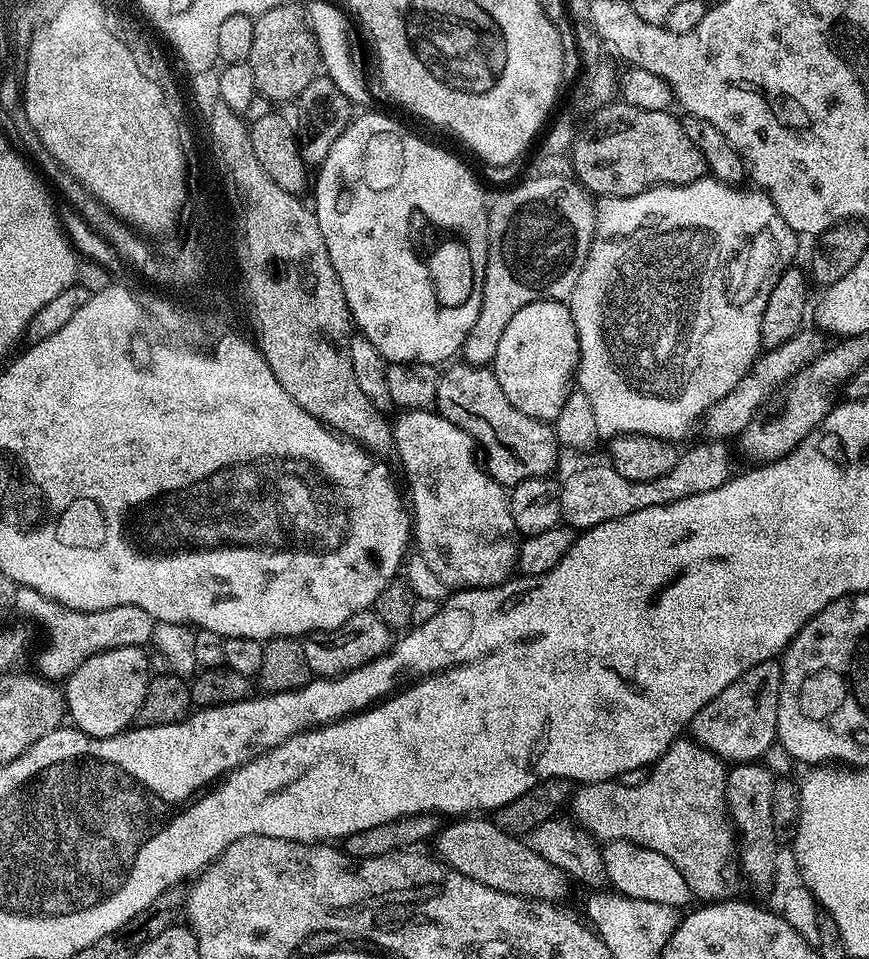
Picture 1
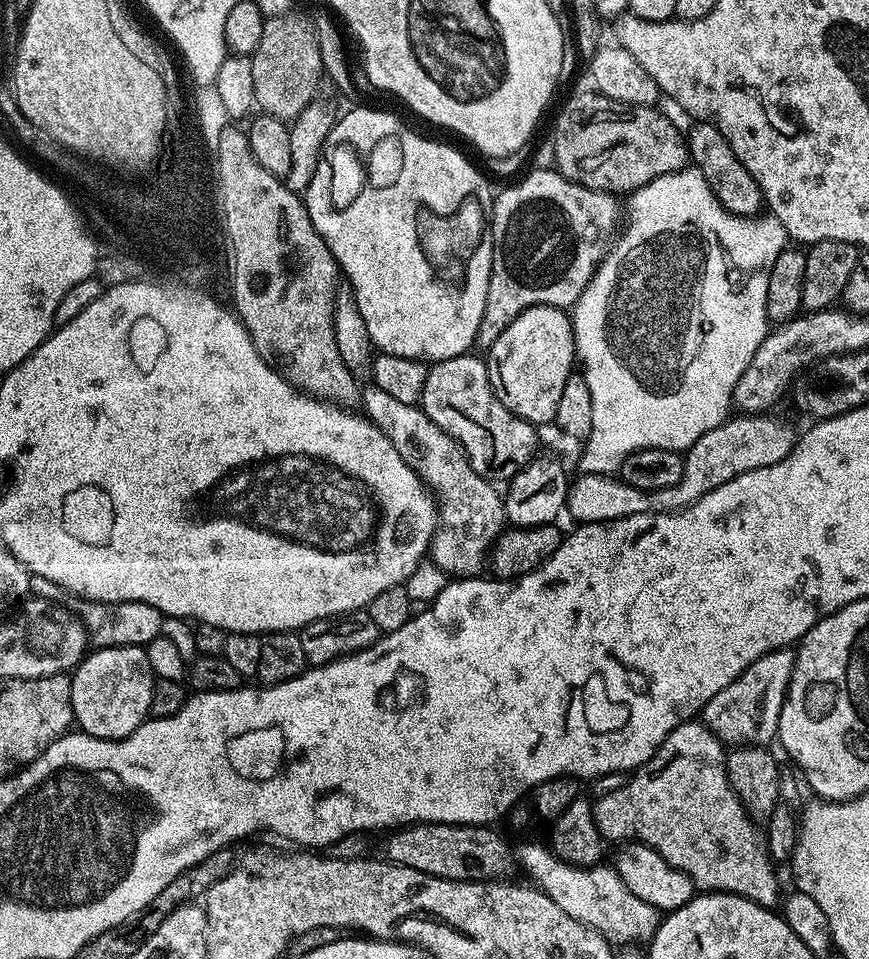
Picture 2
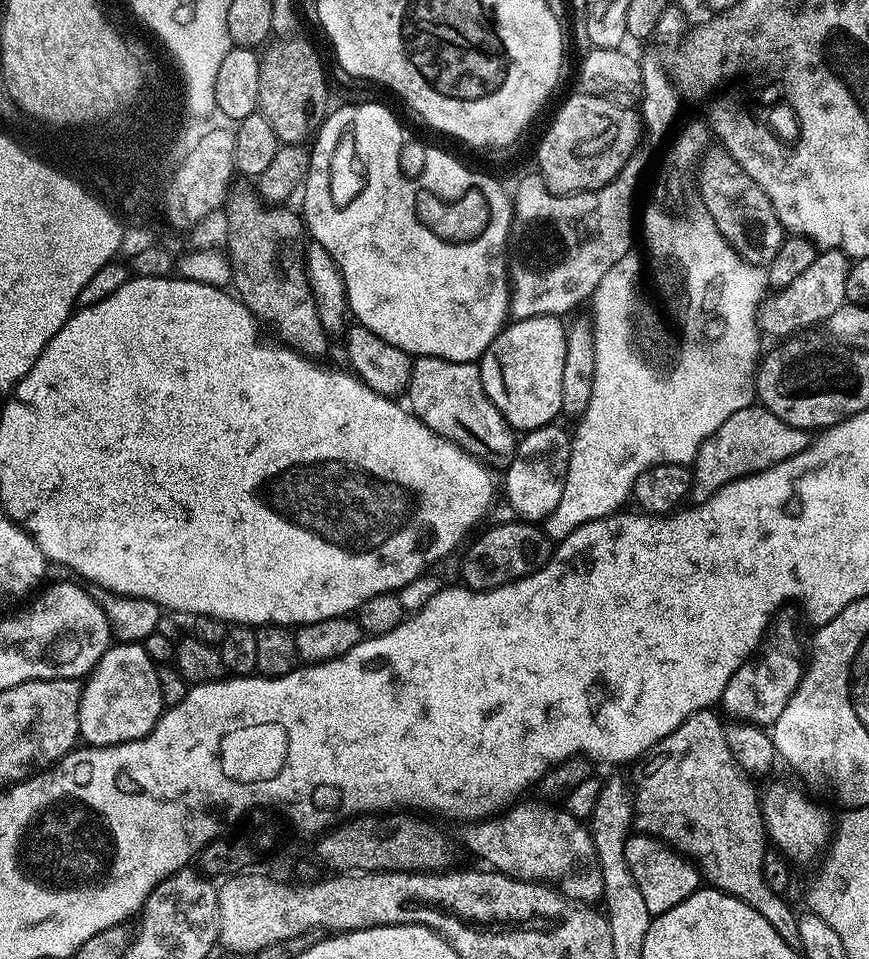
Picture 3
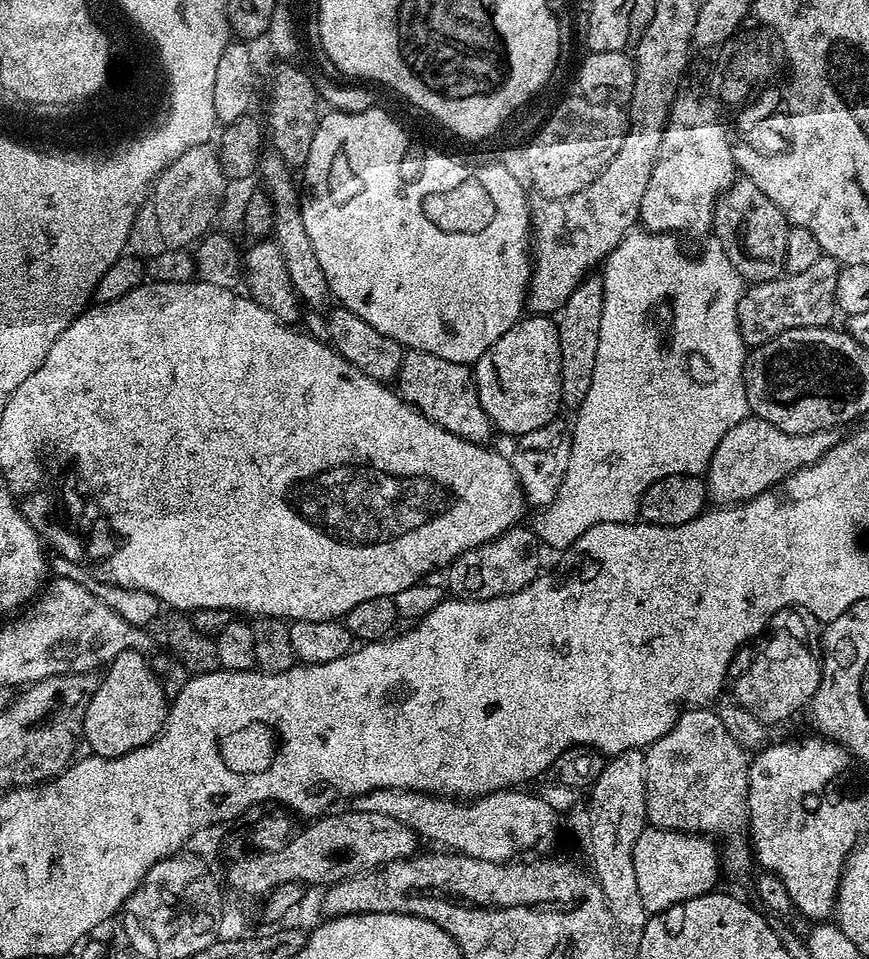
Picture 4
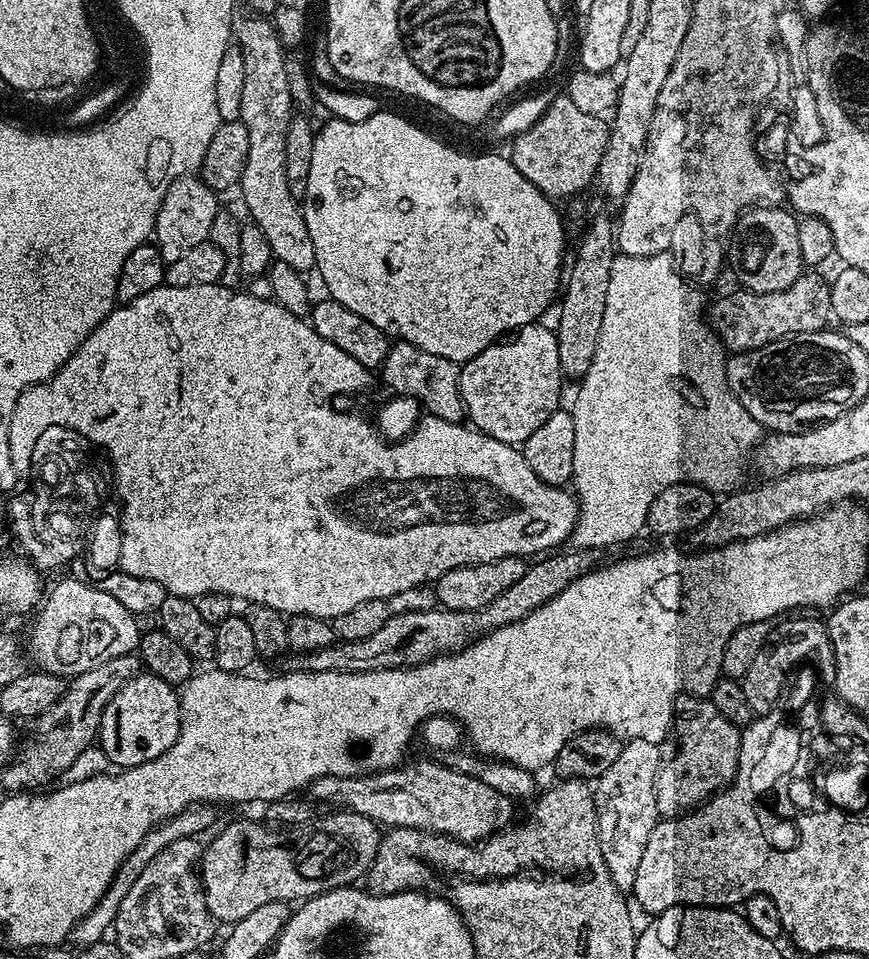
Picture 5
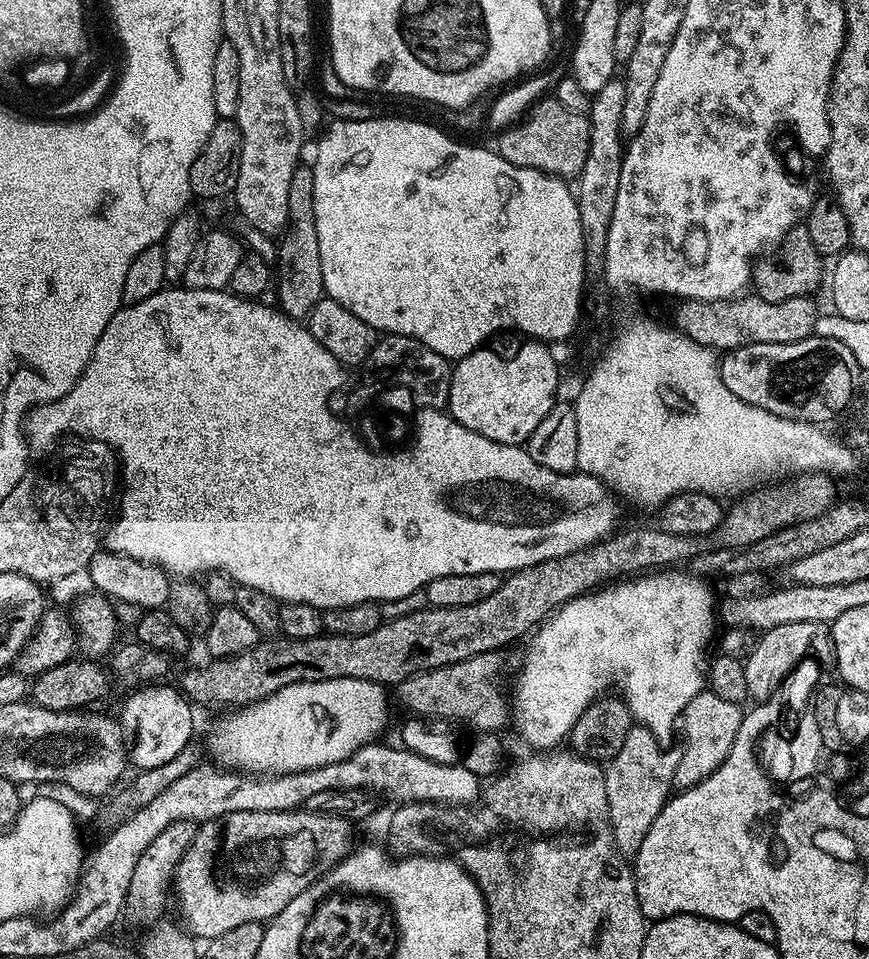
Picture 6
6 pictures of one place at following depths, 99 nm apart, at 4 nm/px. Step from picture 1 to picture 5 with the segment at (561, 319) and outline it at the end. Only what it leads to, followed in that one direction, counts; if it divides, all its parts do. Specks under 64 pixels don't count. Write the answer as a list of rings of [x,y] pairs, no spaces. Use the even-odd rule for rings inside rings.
[[[544,322],[527,324],[511,338],[491,344],[482,354],[470,358],[460,370],[460,396],[464,399],[464,411],[471,427],[477,432],[485,432],[498,442],[522,446],[561,407],[560,387],[566,384],[566,377],[558,362],[558,342],[556,333]]]

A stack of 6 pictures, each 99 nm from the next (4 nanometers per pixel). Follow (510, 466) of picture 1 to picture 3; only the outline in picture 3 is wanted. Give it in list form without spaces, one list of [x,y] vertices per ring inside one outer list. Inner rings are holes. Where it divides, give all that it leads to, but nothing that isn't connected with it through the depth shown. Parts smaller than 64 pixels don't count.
[[[419,357],[412,365],[406,404],[412,415],[423,420],[430,430],[456,444],[489,469],[507,469],[508,463],[516,456],[517,433],[485,394],[479,363]]]

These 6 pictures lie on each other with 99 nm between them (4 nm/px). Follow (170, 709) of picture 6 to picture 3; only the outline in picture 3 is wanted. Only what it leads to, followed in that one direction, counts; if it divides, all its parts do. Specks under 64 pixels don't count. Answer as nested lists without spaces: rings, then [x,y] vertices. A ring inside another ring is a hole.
[[[113,643],[102,654],[100,661],[88,673],[80,690],[80,740],[85,745],[105,748],[111,744],[125,744],[131,740],[140,740],[159,722],[166,705],[158,686],[158,665],[152,660],[143,643]]]

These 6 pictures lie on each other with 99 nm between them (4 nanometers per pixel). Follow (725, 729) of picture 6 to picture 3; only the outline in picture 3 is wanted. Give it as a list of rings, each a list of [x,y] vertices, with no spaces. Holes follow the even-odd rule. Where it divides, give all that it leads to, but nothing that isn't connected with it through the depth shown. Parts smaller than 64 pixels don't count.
[[[705,710],[690,714],[678,726],[678,730],[674,730],[669,736],[662,738],[662,742],[658,742],[654,745],[652,751],[647,753],[647,755],[639,761],[638,767],[640,767],[640,769],[636,772],[636,788],[634,784],[630,792],[632,800],[632,822],[637,833],[646,836],[654,836],[657,840],[664,841],[669,848],[674,848],[677,852],[687,856],[688,859],[696,865],[701,877],[703,877],[711,887],[717,888],[720,892],[730,894],[742,902],[746,902],[754,910],[758,910],[758,914],[762,914],[766,918],[766,922],[770,922],[770,926],[774,926],[774,930],[778,930],[778,934],[787,937],[789,933],[798,926],[800,916],[798,912],[795,912],[795,910],[784,901],[785,897],[779,892],[770,890],[770,886],[766,882],[766,878],[764,877],[764,853],[766,851],[764,840],[766,844],[766,829],[764,826],[762,800],[758,792],[756,796],[756,788],[752,785],[755,783],[744,775],[744,772],[738,766],[738,762],[734,762],[734,754],[730,754],[730,746],[726,746],[726,734],[724,733],[726,727],[725,721],[721,719],[719,715],[716,717],[714,713],[715,711]]]

